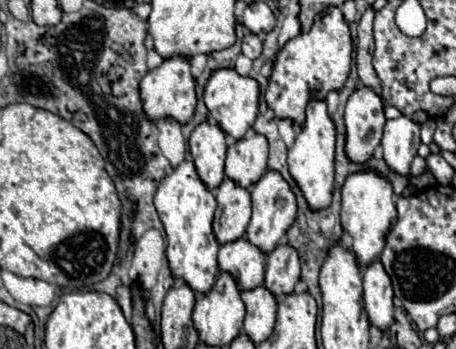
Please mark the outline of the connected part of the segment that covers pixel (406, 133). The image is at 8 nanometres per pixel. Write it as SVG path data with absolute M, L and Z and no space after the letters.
M399 116L395 120L387 120L383 128L383 158L389 170L401 176L409 176L411 160L417 154L421 144L419 124L407 116Z

